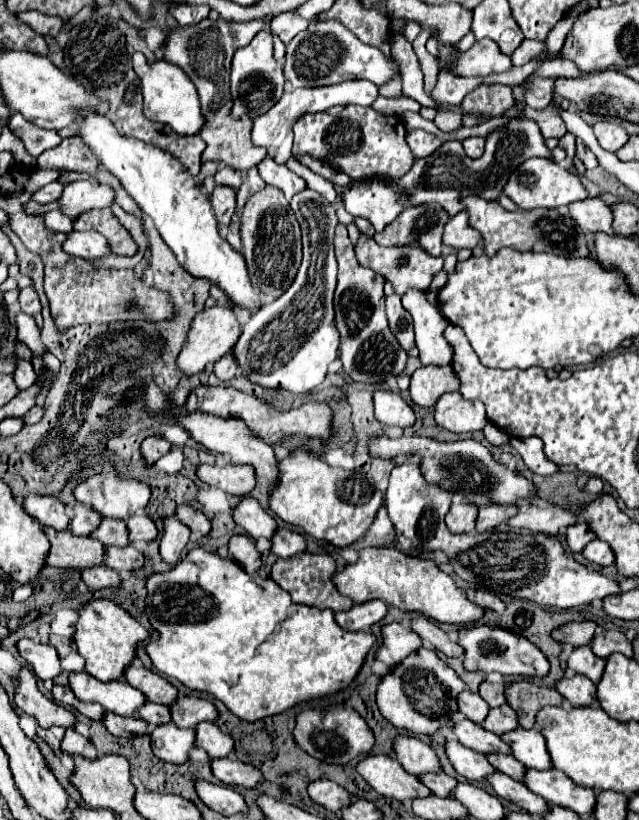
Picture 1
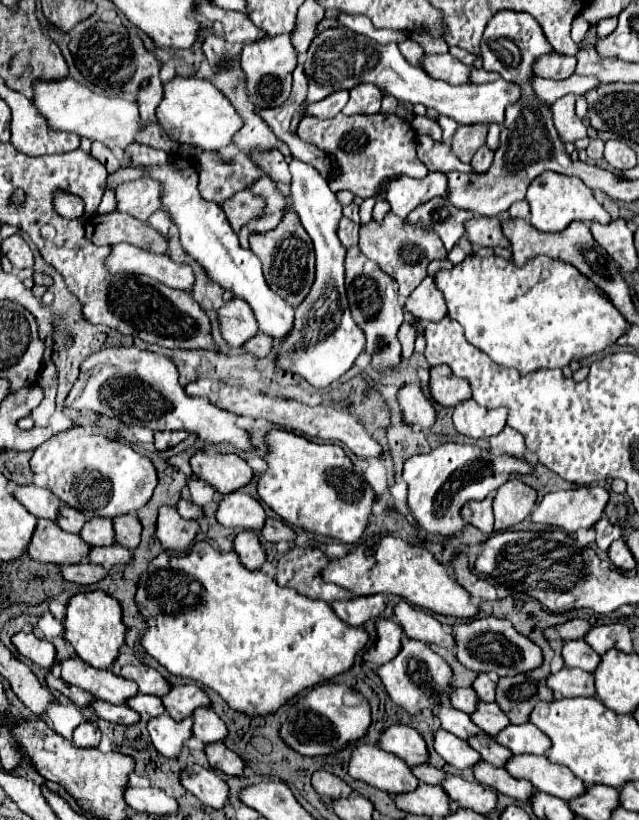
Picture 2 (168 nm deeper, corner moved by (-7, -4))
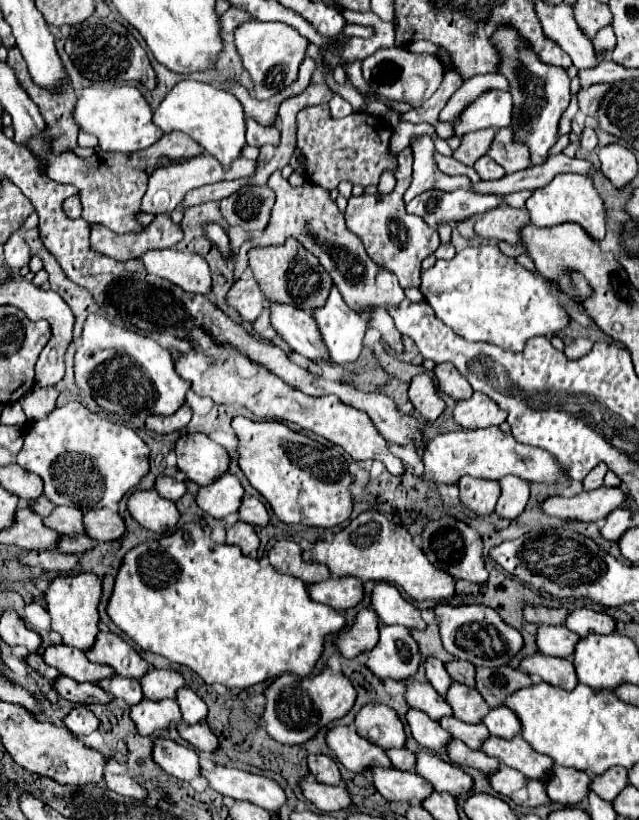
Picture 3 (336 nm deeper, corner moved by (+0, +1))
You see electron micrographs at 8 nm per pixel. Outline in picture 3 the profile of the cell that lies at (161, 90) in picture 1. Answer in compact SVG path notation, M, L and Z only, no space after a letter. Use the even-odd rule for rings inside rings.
M188 79L176 83L154 111L154 123L164 133L172 133L172 131L186 133L204 149L204 153L220 159L224 167L230 165L244 147L246 125L244 125L244 113L240 101L234 95L226 93L224 89L212 87L210 83L188 81Z

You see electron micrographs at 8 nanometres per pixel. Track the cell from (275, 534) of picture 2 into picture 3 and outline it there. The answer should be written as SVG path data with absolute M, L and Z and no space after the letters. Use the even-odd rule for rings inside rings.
M244 495L238 515L240 515L240 521L250 523L254 527L266 527L270 523L270 515L268 515L264 503L258 501L256 497L250 497L250 495Z

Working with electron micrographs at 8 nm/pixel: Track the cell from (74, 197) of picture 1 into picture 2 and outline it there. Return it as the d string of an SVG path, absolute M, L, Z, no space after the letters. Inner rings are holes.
M153 178L123 182L117 186L117 210L127 212L145 222L161 206L161 184Z

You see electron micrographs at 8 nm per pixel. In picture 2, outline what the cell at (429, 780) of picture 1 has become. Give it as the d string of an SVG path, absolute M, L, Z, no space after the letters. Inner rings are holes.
M429 764L413 766L411 772L413 772L419 780L423 780L423 782L427 782L427 784L439 784L439 782L445 778L445 772L443 772L443 770L437 770L437 768L429 766Z

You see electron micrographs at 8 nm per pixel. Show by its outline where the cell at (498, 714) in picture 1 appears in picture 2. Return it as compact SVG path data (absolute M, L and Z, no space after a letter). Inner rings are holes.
M477 702L475 712L471 714L471 720L487 734L495 736L499 734L499 730L503 730L505 726L509 726L507 716L499 710L499 706L495 706L495 702Z

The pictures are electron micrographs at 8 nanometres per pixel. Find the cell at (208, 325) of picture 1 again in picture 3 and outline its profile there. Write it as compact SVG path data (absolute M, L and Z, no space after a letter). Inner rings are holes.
M244 277L232 285L226 303L234 307L244 321L254 323L264 309L264 293L260 291L254 277Z

